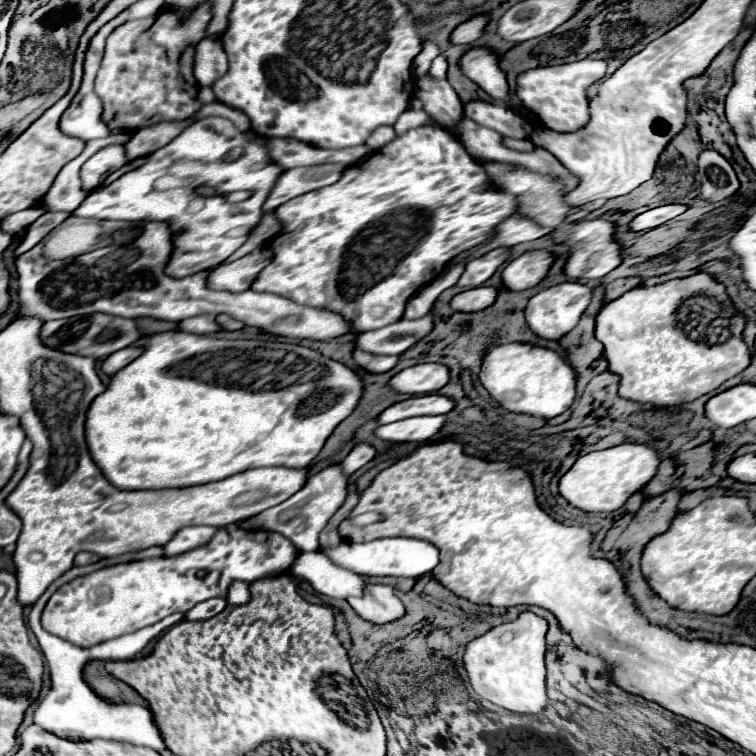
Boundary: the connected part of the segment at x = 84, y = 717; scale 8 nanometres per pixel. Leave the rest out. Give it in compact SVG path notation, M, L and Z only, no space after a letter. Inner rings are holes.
M150 547L150 549L142 549L138 553L126 553L126 555L120 555L120 557L110 557L110 559L100 559L98 563L92 563L92 565L86 565L86 567L72 567L70 571L66 571L64 575L60 575L44 593L42 597L32 605L32 611L28 615L28 625L30 629L34 631L34 635L38 637L40 641L40 649L44 653L44 659L46 659L46 665L50 667L50 675L52 675L52 689L50 693L40 701L36 713L34 713L34 723L40 725L42 729L58 735L58 737L64 737L64 739L72 739L72 741L92 741L92 739L108 739L108 741L120 741L120 743L130 743L130 745L140 745L140 747L152 747L154 751L162 751L166 749L162 737L160 737L160 731L154 723L154 717L152 717L152 711L144 705L116 705L116 703L110 703L106 699L102 699L98 693L94 693L88 683L84 681L84 667L88 661L112 661L112 659L132 659L134 655L138 655L152 637L158 637L160 633L164 633L166 629L170 629L172 625L176 625L184 613L172 613L168 617L164 617L162 621L154 623L154 625L148 625L144 629L138 629L136 633L130 633L130 635L122 635L122 637L116 637L116 639L110 639L110 641L104 641L104 643L98 643L94 647L78 647L66 639L60 639L56 635L50 635L48 631L42 629L40 625L40 613L46 605L46 601L50 599L50 595L64 583L80 577L80 575L86 575L86 573L92 573L92 571L98 571L102 567L108 567L108 565L116 565L116 563L128 563L128 561L138 561L138 559L150 559L150 557L162 557L164 555L164 549L162 547Z

